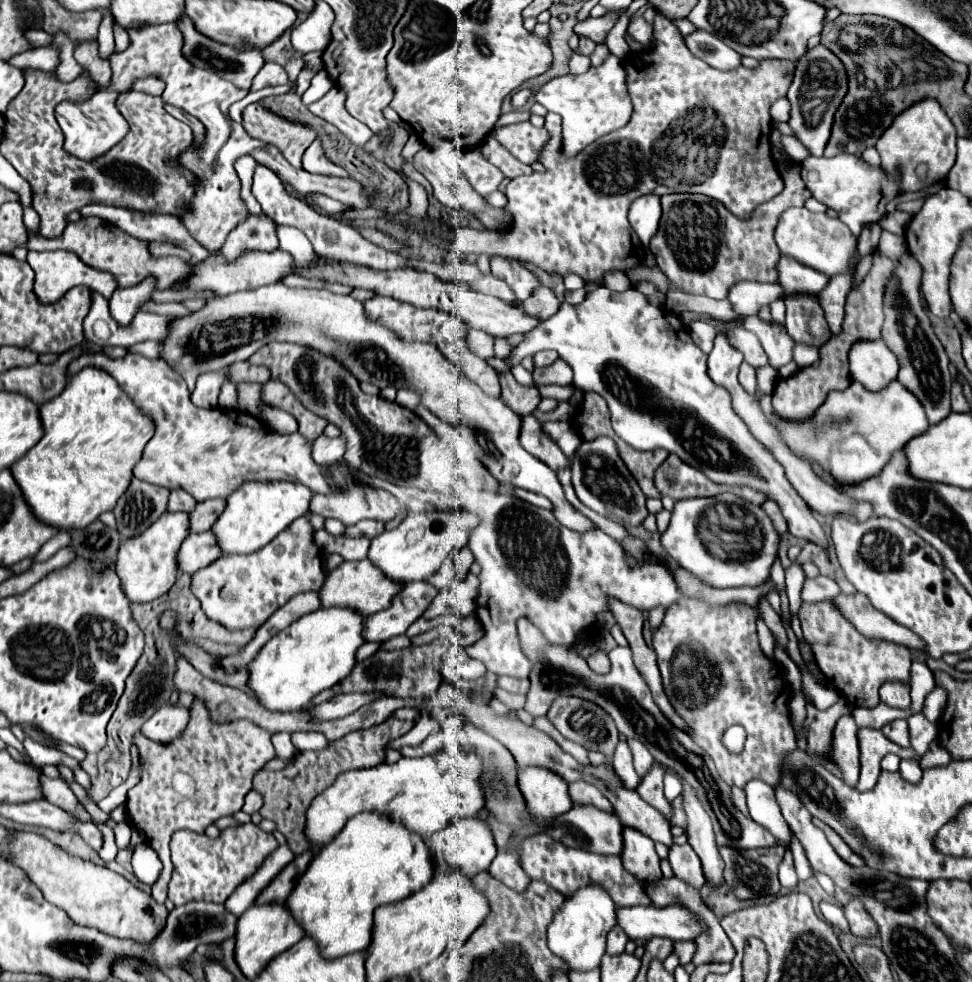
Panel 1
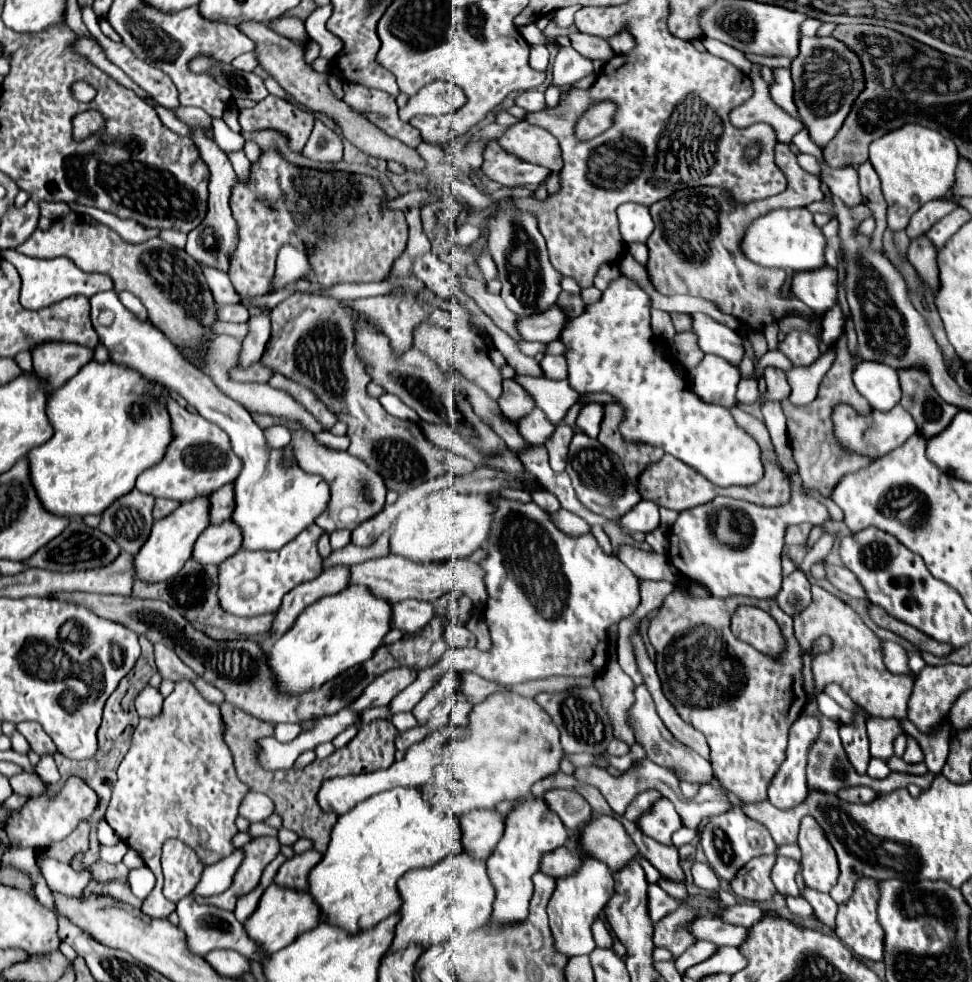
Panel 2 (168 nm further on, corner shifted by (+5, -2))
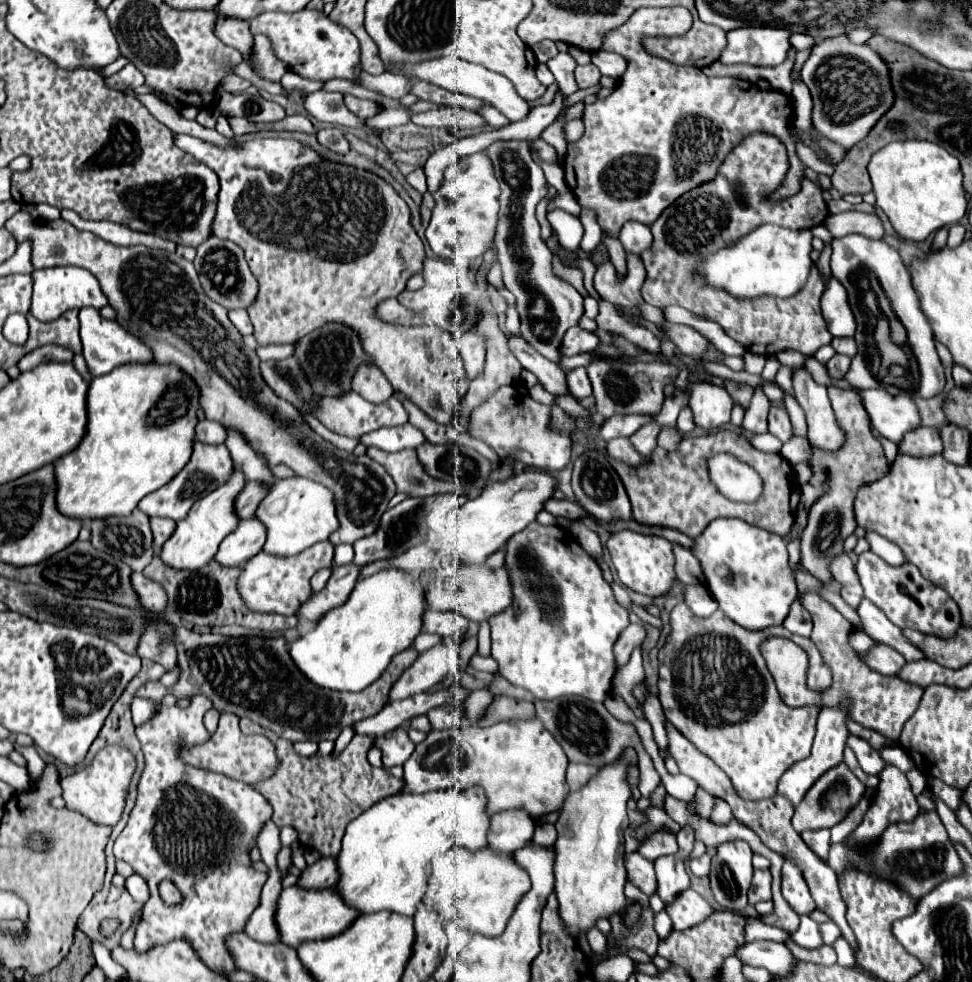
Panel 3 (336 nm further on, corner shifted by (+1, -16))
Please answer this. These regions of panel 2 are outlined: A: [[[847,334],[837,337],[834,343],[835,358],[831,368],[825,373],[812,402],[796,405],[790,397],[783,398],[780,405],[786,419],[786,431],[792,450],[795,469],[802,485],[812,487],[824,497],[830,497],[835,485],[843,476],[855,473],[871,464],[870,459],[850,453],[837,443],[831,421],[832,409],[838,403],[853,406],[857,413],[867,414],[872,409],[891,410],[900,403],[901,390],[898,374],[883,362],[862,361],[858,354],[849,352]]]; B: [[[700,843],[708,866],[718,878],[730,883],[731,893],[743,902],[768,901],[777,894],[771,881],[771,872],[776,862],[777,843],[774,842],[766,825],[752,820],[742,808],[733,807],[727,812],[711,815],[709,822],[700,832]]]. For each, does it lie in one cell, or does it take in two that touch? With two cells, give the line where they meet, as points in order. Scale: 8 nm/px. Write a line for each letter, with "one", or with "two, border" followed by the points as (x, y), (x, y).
A: two, border (861, 360), (852, 369), (851, 378), (854, 387), (868, 401), (871, 409)
B: two, border (775, 854), (756, 855), (729, 880), (730, 882)

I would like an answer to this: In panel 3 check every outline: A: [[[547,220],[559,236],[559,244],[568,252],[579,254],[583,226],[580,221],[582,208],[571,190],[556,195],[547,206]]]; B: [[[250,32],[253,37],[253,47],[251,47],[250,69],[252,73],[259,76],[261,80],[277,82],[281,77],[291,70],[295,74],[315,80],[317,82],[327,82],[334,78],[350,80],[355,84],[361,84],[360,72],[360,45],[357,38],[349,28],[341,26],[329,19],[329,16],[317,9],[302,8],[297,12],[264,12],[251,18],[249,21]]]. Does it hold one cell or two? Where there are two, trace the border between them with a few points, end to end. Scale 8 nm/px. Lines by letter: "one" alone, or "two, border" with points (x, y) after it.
A: two, border (549, 212), (553, 209), (562, 208), (578, 218)
B: two, border (254, 35), (262, 34), (270, 42), (271, 52), (288, 69)

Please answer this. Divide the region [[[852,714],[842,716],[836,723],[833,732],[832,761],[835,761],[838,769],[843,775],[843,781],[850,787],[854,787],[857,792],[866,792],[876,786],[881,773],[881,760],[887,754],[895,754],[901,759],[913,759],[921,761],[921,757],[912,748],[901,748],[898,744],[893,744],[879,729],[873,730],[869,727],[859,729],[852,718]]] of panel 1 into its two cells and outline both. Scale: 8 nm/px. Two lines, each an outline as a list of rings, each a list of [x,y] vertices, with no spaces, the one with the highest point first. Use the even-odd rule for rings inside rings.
[[[852,714],[842,716],[836,723],[833,732],[832,761],[835,761],[848,786],[857,784],[860,777],[860,748],[858,730]]]
[[[864,727],[858,730],[860,748],[860,777],[854,789],[857,792],[866,792],[876,786],[881,773],[881,760],[887,754],[895,754],[901,759],[921,761],[921,757],[912,748],[901,748],[893,744],[879,729],[873,730]]]

